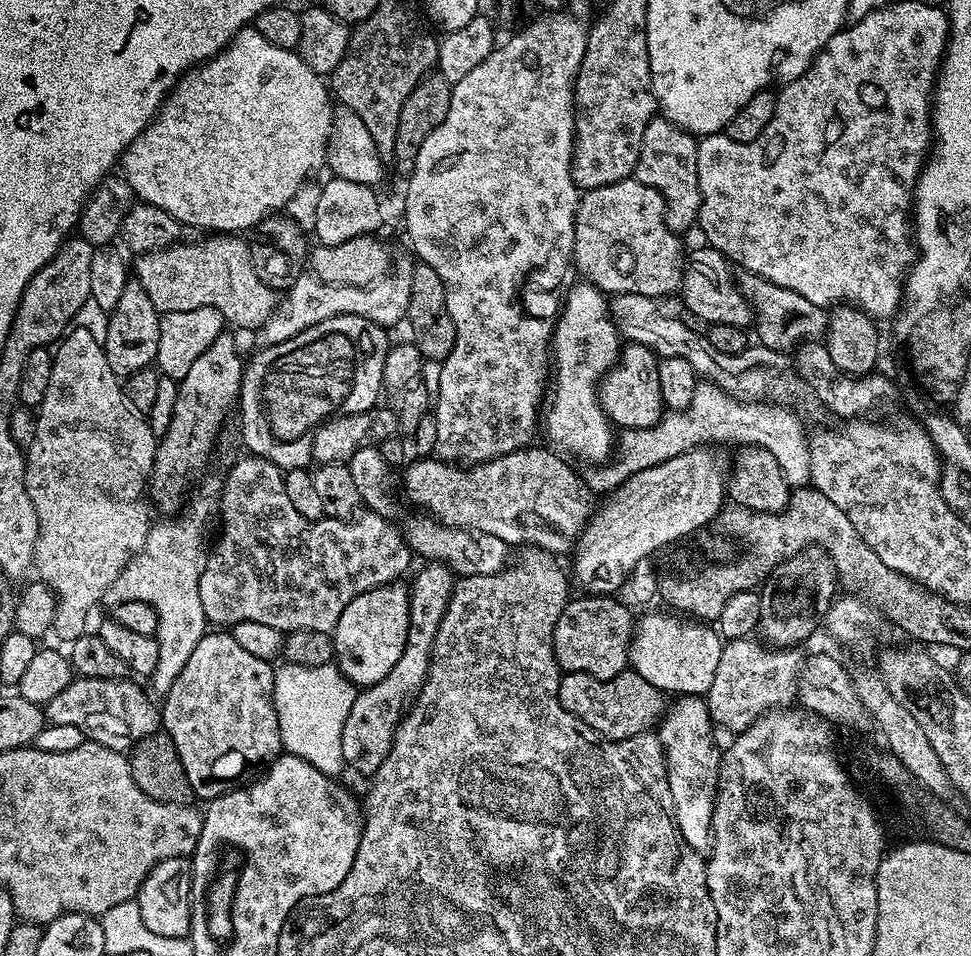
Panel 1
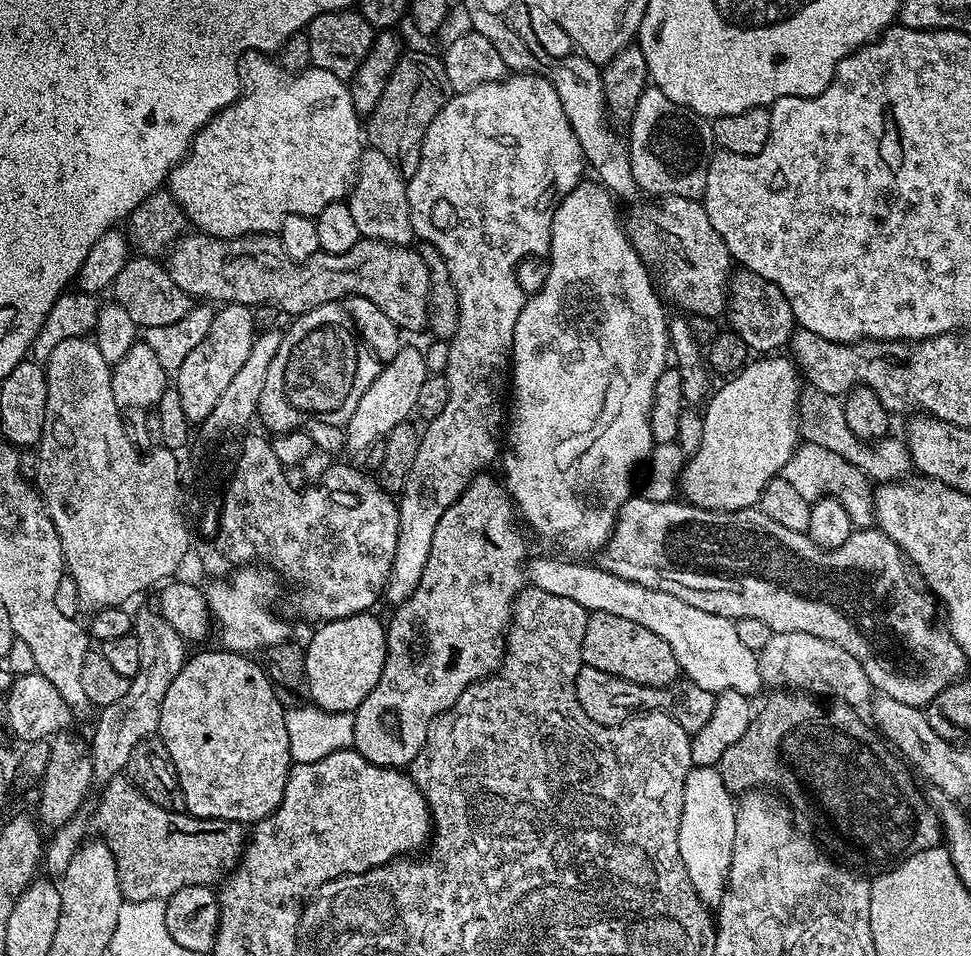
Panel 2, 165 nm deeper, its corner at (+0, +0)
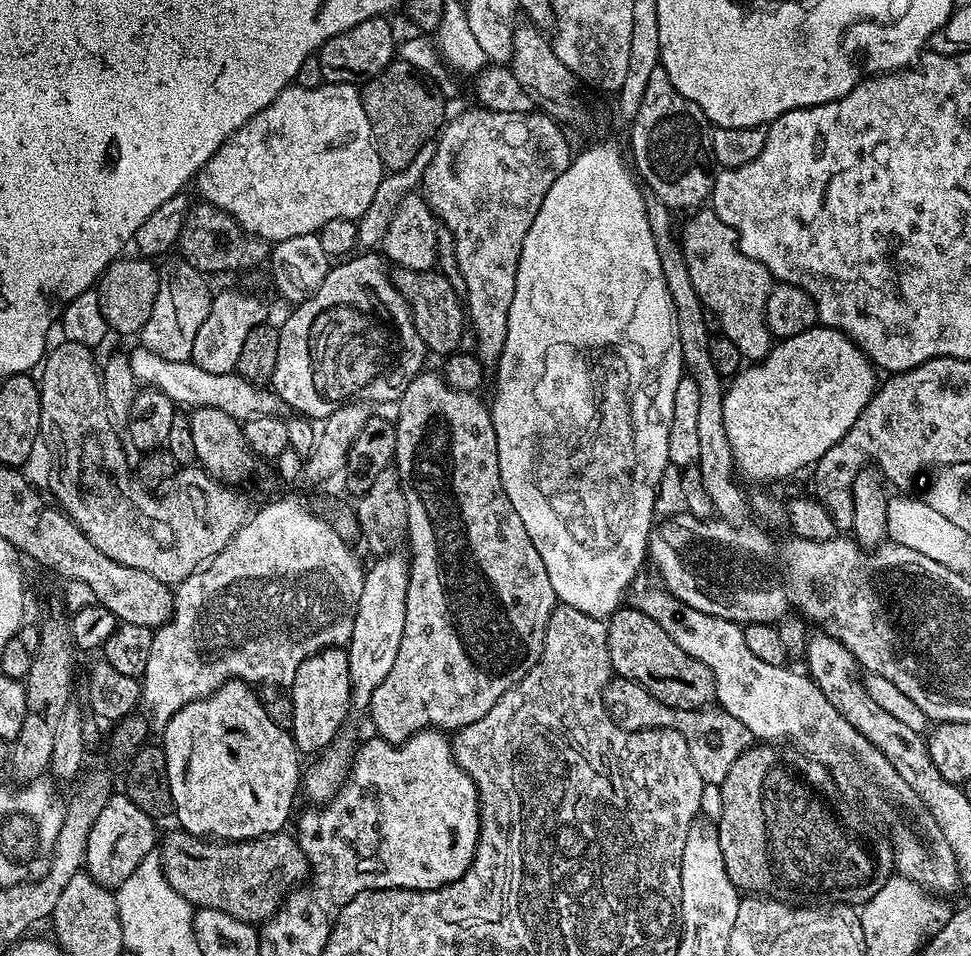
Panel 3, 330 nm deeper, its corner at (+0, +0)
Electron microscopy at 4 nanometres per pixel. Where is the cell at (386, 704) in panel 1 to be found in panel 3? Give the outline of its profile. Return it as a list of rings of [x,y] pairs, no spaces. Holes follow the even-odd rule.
[[[421,370],[404,389],[398,401],[400,413],[394,416],[396,425],[395,471],[400,474],[400,493],[406,498],[408,511],[408,530],[406,548],[410,553],[408,566],[408,589],[406,590],[406,620],[402,630],[402,644],[398,646],[398,656],[394,658],[394,666],[390,666],[390,674],[374,690],[374,698],[370,709],[370,719],[376,727],[376,736],[388,740],[392,744],[401,744],[416,732],[425,730],[459,730],[468,724],[482,719],[506,694],[508,690],[522,682],[530,669],[539,662],[544,653],[544,632],[548,628],[548,620],[558,606],[554,586],[550,586],[550,577],[546,574],[546,566],[542,566],[542,558],[538,558],[538,550],[534,550],[534,542],[530,534],[526,534],[526,526],[522,526],[522,518],[514,514],[514,506],[510,506],[510,498],[506,498],[506,490],[502,490],[502,478],[498,466],[498,442],[492,425],[492,413],[489,405],[479,400],[480,396],[471,392],[452,389],[439,371]]]

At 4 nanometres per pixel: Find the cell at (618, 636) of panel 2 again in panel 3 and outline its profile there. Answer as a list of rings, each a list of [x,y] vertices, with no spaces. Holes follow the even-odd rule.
[[[621,606],[611,616],[607,617],[606,623],[608,626],[610,662],[612,663],[613,673],[619,679],[635,680],[651,696],[658,698],[658,702],[662,702],[666,706],[703,708],[709,703],[710,689],[713,687],[710,670],[705,664],[698,662],[698,658],[690,658],[690,654],[686,654],[686,650],[682,650],[682,646],[678,646],[674,642],[674,638],[670,638],[670,634],[666,634],[666,630],[662,630],[662,626],[658,626],[658,622],[654,622],[654,618],[642,614],[634,606],[628,606],[628,608]]]

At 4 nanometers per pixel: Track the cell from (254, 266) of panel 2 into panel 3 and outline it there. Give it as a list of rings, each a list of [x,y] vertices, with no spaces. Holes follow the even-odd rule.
[[[396,268],[391,277],[393,286],[399,290],[412,311],[412,321],[425,349],[429,353],[437,352],[440,358],[455,353],[464,340],[464,328],[466,332],[466,308],[461,297],[454,294],[454,286],[450,286],[450,282],[446,282],[446,278],[439,274],[414,272],[405,268]]]

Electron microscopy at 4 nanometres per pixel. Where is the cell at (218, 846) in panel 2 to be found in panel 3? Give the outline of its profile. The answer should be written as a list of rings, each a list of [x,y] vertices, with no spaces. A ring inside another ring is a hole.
[[[175,830],[163,837],[159,849],[160,865],[164,867],[164,877],[196,908],[217,908],[242,922],[253,926],[263,925],[279,910],[284,899],[293,888],[303,885],[309,875],[308,859],[302,854],[300,843],[291,831],[275,832],[269,836],[259,836],[253,840],[225,842],[202,836],[191,836],[189,832]]]

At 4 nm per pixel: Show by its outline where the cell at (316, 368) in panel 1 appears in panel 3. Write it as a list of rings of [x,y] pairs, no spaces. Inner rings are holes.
[[[353,255],[351,258],[329,267],[326,278],[322,282],[322,286],[318,286],[316,293],[308,300],[305,300],[303,304],[293,307],[291,309],[292,313],[285,318],[284,324],[279,325],[278,362],[274,366],[274,374],[270,381],[271,387],[284,399],[285,405],[289,409],[293,408],[291,410],[293,413],[305,418],[311,418],[316,422],[323,421],[324,417],[330,415],[334,410],[338,410],[344,404],[355,401],[359,397],[356,396],[359,392],[365,392],[372,400],[399,401],[402,395],[401,390],[425,367],[424,356],[426,357],[426,349],[412,321],[412,311],[409,310],[408,303],[404,301],[399,290],[393,286],[389,269],[384,269],[385,261],[379,255],[377,255],[378,257],[358,255]]]

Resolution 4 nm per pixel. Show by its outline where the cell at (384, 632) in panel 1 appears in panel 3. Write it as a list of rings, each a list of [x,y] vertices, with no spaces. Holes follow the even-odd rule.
[[[343,647],[323,648],[306,658],[306,662],[298,666],[298,674],[294,674],[290,695],[294,706],[294,722],[290,729],[292,741],[301,753],[323,752],[345,727],[344,719],[349,719],[350,716],[352,699],[347,651]]]

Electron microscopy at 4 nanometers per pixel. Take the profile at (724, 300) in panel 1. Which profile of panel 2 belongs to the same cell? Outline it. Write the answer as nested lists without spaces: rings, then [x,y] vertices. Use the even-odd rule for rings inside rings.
[[[747,270],[733,271],[731,280],[728,281],[728,307],[726,309],[726,320],[729,320],[731,331],[737,332],[746,342],[746,346],[756,354],[776,354],[781,351],[780,348],[789,343],[793,332],[798,325],[794,318],[794,310],[774,286],[774,282],[766,282],[762,274],[754,274]]]

